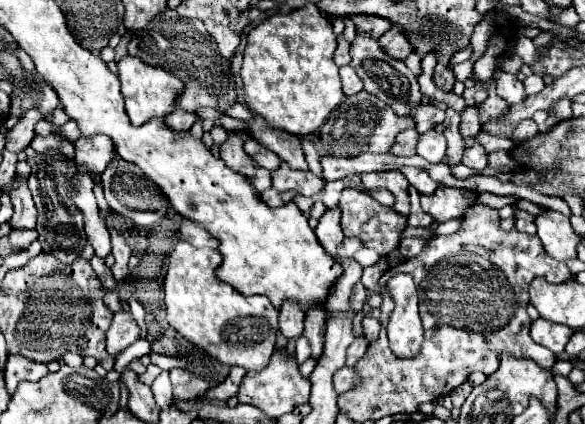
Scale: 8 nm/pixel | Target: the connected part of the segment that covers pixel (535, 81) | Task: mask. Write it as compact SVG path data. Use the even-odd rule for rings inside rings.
M530 75L524 79L524 87L526 87L528 95L534 95L534 93L540 93L544 89L544 81L538 75Z

